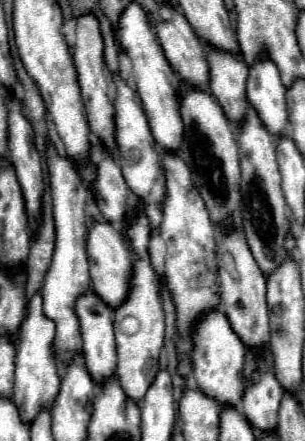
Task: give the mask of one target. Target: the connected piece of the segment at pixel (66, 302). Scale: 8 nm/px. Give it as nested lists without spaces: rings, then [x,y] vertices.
[[[47,144],[49,158],[49,182],[53,192],[53,218],[57,230],[55,254],[51,268],[45,276],[43,284],[43,300],[45,300],[45,316],[55,322],[57,328],[57,364],[65,364],[73,352],[81,352],[81,332],[79,320],[75,314],[75,302],[81,292],[91,290],[89,278],[89,262],[87,262],[87,230],[92,221],[99,219],[101,213],[88,188],[85,188],[75,164],[69,158],[61,158],[53,144]]]

